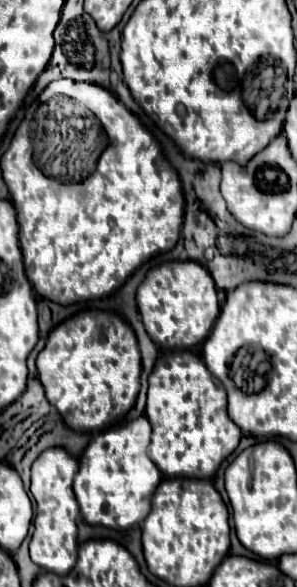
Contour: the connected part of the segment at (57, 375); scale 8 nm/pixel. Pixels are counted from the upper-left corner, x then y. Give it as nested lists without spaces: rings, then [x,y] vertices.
[[[99,309],[81,311],[75,317],[65,319],[49,333],[43,351],[37,355],[37,371],[49,403],[61,413],[67,427],[75,431],[105,429],[115,419],[127,415],[129,409],[135,405],[141,377],[141,353],[137,347],[137,337],[131,325],[115,313]]]

